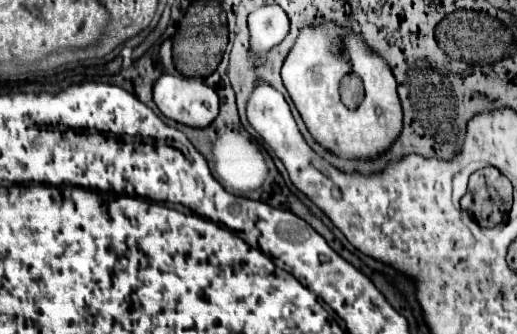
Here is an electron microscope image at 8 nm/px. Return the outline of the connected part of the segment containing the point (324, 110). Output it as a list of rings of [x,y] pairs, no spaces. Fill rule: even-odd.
[[[334,23],[302,29],[294,49],[282,65],[282,81],[318,145],[342,159],[370,161],[388,151],[402,133],[402,105],[396,93],[396,79],[390,67],[354,33],[344,37],[348,47],[340,51],[340,35],[346,35],[346,29]],[[348,73],[358,75],[366,89],[366,97],[356,111],[346,109],[338,95],[338,85]]]

